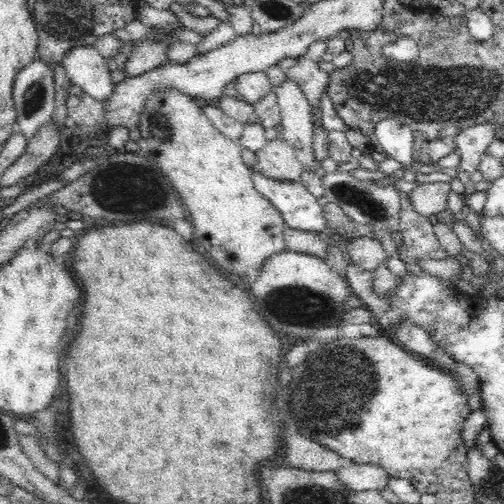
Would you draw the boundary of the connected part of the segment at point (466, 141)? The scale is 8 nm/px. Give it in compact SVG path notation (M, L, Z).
M484 121L458 132L456 145L461 157L458 172L468 172L470 175L478 174L482 154L487 152L487 147L494 140L492 121Z

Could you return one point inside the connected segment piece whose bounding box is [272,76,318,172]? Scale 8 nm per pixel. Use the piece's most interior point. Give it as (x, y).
(298, 128)

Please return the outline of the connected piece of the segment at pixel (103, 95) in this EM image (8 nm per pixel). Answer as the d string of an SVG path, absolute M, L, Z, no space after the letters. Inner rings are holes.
M93 46L70 48L62 60L62 66L72 83L99 100L103 105L110 100L117 85L112 82L108 59Z

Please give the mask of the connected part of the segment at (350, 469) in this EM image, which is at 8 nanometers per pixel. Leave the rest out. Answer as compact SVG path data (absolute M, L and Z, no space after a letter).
M349 462L335 470L338 480L354 492L381 491L387 488L389 474L376 464Z

